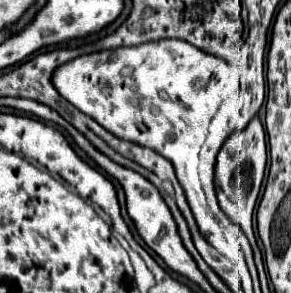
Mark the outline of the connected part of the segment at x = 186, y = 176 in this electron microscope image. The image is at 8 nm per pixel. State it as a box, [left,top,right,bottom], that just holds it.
[54,39,244,259]

